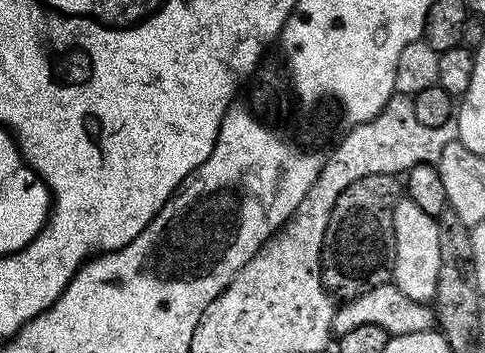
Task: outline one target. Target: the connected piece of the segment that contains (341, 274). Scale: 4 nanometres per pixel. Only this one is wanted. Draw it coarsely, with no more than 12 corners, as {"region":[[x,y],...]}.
{"region":[[372,209],[330,212],[320,278],[351,299],[394,277]]}

